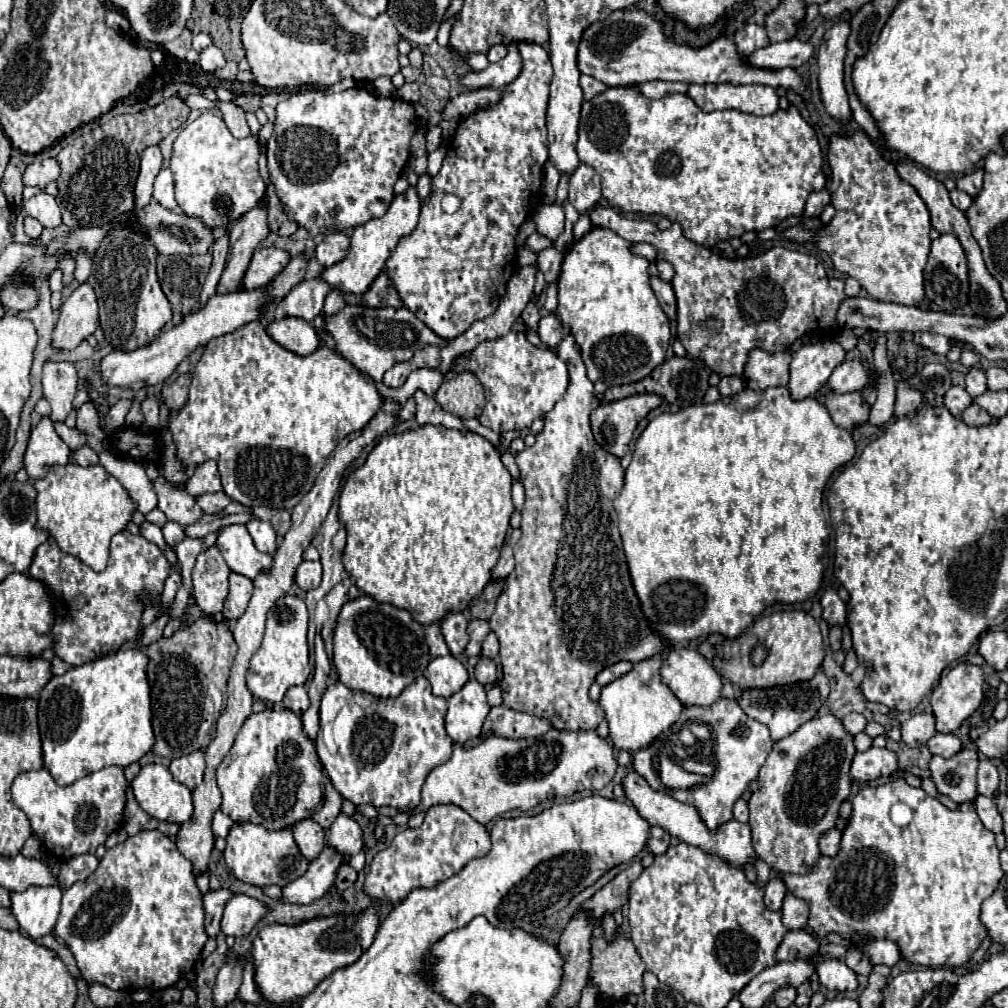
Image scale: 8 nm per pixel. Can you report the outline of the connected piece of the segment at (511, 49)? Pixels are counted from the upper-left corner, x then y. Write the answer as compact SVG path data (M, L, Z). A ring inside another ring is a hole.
M511 44L507 46L507 56L497 62L489 64L487 70L483 72L471 72L461 78L461 84L467 88L505 88L509 82L513 82L523 68L523 60L519 54L519 46Z

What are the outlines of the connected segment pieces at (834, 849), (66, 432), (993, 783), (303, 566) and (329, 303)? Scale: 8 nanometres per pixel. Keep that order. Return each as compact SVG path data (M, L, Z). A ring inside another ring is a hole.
M833 828L829 832L825 832L825 836L821 836L819 840L819 848L821 848L821 854L825 856L837 856L839 850L841 850L841 830Z
M55 422L55 432L61 436L61 440L63 440L71 450L75 450L75 448L79 448L79 446L83 446L83 444L87 442L77 428L67 428L63 422Z
M981 760L979 772L977 772L977 792L981 796L993 796L997 788L999 788L997 768L991 764L991 760Z
M301 562L295 572L295 582L301 590L317 588L321 582L321 562Z
M331 290L325 300L323 312L337 312L337 308L343 308L343 306L345 306L345 294L341 290Z

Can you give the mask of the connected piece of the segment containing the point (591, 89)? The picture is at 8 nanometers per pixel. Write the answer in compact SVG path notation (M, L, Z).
M585 74L581 76L581 88L583 88L585 100L591 100L591 98L595 98L607 90L607 86L603 82L595 80L593 76L585 76Z

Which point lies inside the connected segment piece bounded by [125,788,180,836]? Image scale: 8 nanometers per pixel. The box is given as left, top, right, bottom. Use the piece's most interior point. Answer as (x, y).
(136, 819)

